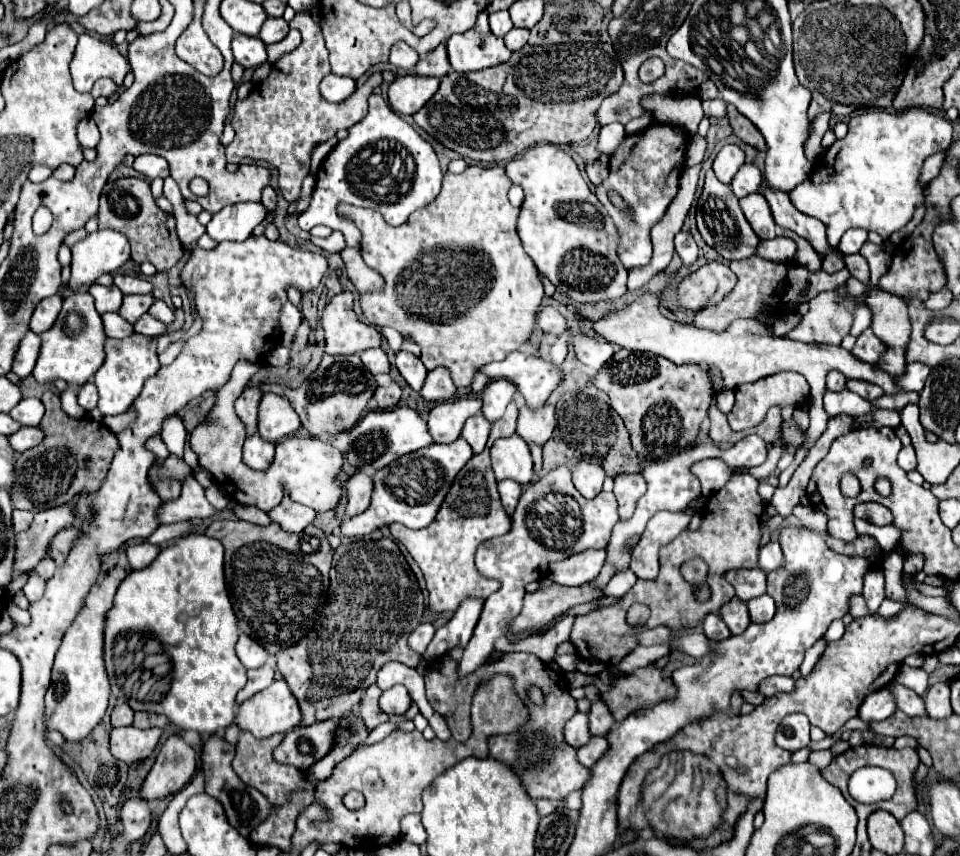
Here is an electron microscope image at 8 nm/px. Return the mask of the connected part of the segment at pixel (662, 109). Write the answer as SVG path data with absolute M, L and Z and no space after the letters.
M648 95L642 99L642 105L652 111L652 117L658 123L684 125L692 135L698 129L700 119L704 117L698 97L686 95Z

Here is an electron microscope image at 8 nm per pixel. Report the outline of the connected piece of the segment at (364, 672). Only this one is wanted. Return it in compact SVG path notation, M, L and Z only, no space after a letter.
M382 537L382 539L378 539L378 541L348 541L348 543L342 543L342 545L334 551L334 561L332 561L332 569L330 569L328 601L326 601L326 605L324 605L320 617L316 619L316 623L314 623L314 627L310 629L310 633L306 635L306 639L302 639L302 641L298 641L296 645L290 645L290 647L286 647L286 649L282 649L282 651L276 653L276 661L278 661L276 667L278 667L278 671L282 673L284 681L288 683L292 695L294 695L296 701L300 703L300 709L302 709L302 721L300 721L300 725L314 725L314 723L318 723L318 721L342 719L342 715L352 715L352 713L354 713L354 707L360 705L364 691L366 691L370 685L376 683L376 673L378 673L378 669L380 669L384 663L388 663L388 661L398 661L398 663L404 663L404 665L408 665L408 667L418 667L418 663L420 663L422 657L420 657L416 651L412 651L412 649L408 647L408 635L420 625L422 615L424 615L424 595L422 595L422 591L420 591L420 587L418 587L416 575L412 573L410 565L406 563L404 555L400 553L398 545L396 545L392 539Z

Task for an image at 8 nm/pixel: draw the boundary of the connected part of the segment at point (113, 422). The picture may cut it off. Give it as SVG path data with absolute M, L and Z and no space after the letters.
M132 406L128 408L127 411L122 413L122 415L116 416L106 416L103 423L112 431L114 434L119 433L122 429L125 429L134 421L136 418L135 410Z

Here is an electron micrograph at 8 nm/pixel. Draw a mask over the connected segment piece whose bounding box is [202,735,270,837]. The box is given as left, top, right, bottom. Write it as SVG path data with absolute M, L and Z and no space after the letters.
M210 737L204 747L202 747L202 769L204 769L204 781L206 781L206 787L204 791L218 799L226 811L226 817L230 821L230 825L234 829L240 831L240 835L248 837L252 833L252 829L268 817L270 813L270 805L266 803L266 797L260 795L258 791L254 791L252 787L244 787L244 783L238 779L238 775L234 773L232 769L232 759L234 759L234 745L226 743L224 737Z

